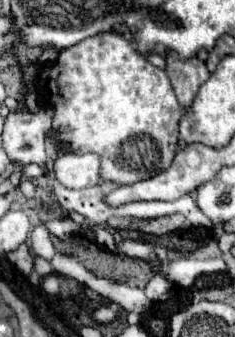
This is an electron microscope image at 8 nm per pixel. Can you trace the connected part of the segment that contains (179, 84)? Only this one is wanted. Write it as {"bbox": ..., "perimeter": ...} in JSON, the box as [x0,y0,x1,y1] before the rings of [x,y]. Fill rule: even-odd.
{"bbox":[165,50,211,108],"perimeter":[[[167,50],[165,52],[165,72],[173,84],[173,90],[177,94],[177,100],[183,108],[189,108],[193,102],[193,96],[197,94],[199,86],[211,76],[205,62],[197,56],[181,60],[177,52]]]}

